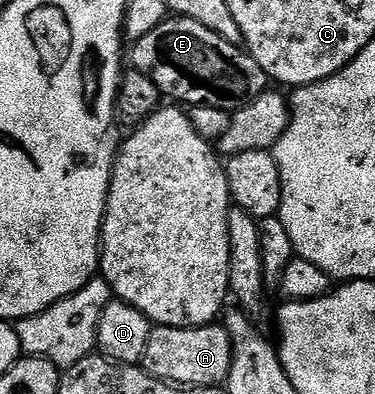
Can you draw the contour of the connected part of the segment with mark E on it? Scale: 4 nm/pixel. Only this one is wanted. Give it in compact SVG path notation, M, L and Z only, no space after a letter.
M181 16L167 17L148 36L144 36L139 42L133 43L128 58L132 61L133 69L147 74L156 84L156 88L162 91L167 99L187 107L196 104L212 104L212 108L220 108L227 112L233 112L247 106L252 100L256 100L268 89L268 79L264 68L256 64L256 60L242 46L232 44L224 40L224 36L216 36L212 28L204 28L204 24L196 24L196 20Z

